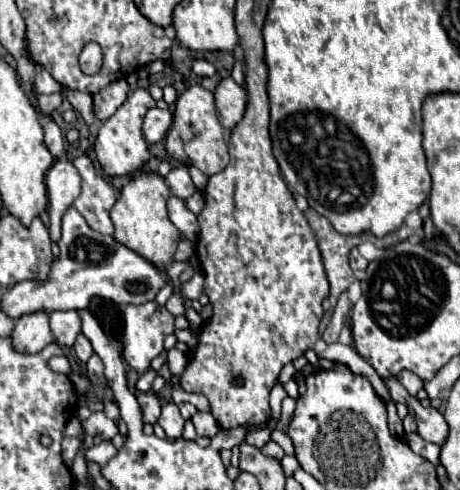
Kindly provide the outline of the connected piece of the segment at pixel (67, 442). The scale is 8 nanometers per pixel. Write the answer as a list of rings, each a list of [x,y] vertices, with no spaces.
[[[64,437],[62,439],[62,457],[66,461],[66,465],[72,463],[74,455],[78,453],[78,449],[82,447],[82,441],[78,437]]]

